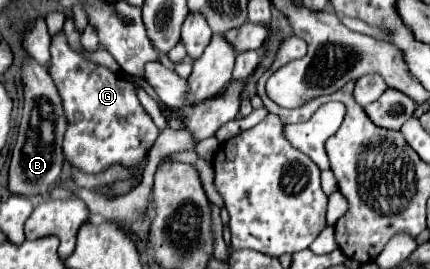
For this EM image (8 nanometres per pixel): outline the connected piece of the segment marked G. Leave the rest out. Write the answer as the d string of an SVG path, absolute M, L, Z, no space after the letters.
M64 34L52 38L50 54L52 64L48 72L52 74L60 90L68 118L64 154L72 162L72 166L88 174L96 174L108 168L112 162L122 162L126 166L144 162L160 132L154 126L152 116L142 108L136 96L136 88L120 74L84 60L68 46Z

